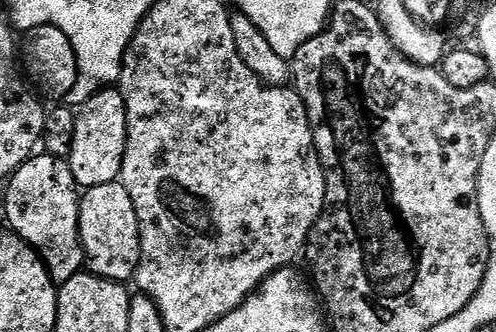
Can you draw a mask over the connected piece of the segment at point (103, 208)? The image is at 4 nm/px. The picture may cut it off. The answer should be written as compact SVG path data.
M120 181L108 185L96 185L85 188L80 199L80 237L86 254L85 266L90 267L90 275L100 279L111 279L122 285L133 280L140 261L140 225L136 221L136 205L132 205L132 197L128 197L128 189Z

